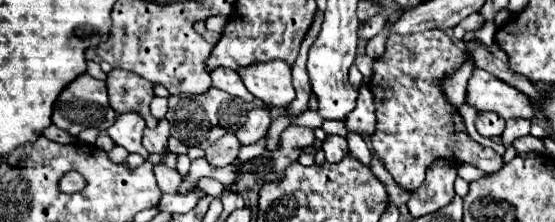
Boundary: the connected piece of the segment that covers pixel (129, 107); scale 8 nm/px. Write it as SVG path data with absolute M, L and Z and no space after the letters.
M114 68L106 79L110 105L116 113L138 113L148 127L156 127L156 119L150 113L150 101L154 99L154 85L144 77L130 71Z

